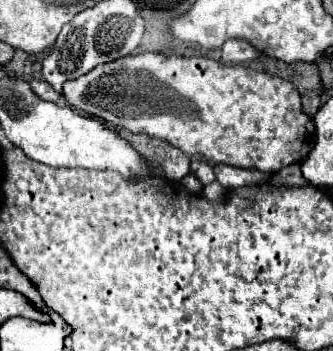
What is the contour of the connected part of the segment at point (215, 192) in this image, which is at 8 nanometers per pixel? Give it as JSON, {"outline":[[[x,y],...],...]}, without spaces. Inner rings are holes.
{"outline":[[[212,182],[204,188],[204,198],[210,200],[210,202],[222,202],[222,200],[226,200],[224,198],[224,188],[218,182]]]}

